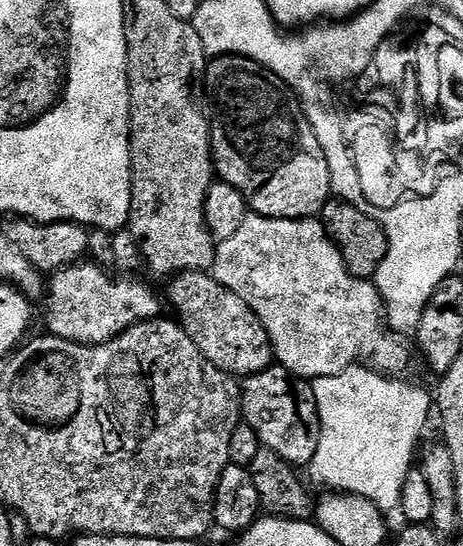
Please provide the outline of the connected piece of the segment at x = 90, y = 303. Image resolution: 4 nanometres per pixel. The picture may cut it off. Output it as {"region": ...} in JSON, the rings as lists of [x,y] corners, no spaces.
{"region":[[[84,260],[64,270],[56,270],[50,275],[49,285],[45,290],[47,302],[47,326],[54,337],[70,342],[83,342],[86,346],[96,346],[108,342],[118,334],[133,328],[138,322],[148,322],[151,318],[160,317],[159,298],[143,282],[134,282],[134,277],[107,278],[108,271],[91,260]]]}

